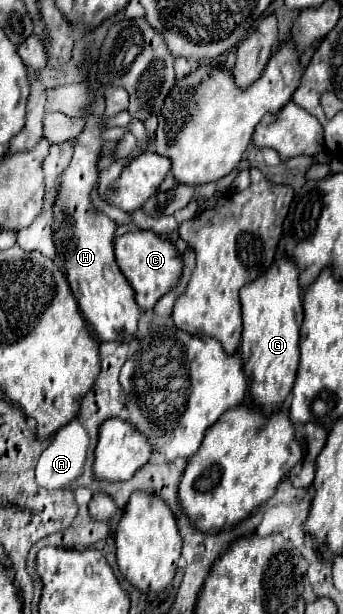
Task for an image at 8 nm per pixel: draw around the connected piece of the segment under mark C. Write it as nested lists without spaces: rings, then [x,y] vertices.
[[[137,229],[137,231],[129,231],[121,235],[115,241],[115,259],[121,273],[125,275],[125,279],[131,283],[133,291],[137,293],[135,301],[139,309],[143,311],[151,311],[163,295],[167,295],[179,285],[181,271],[183,271],[183,255],[175,249],[171,241],[161,239],[153,231]]]

